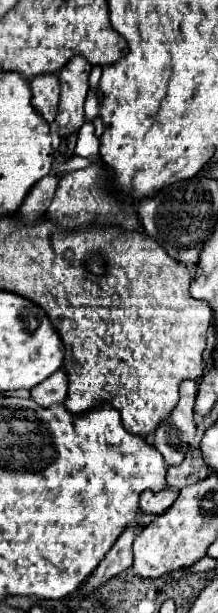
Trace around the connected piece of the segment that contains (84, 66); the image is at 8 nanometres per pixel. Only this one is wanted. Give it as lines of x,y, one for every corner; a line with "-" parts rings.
75,55
63,69
59,71
61,81
61,99
59,99
59,113
55,123
59,125
59,135
69,137
73,131
77,131
83,121
83,105
89,91
87,77
89,77
89,61

